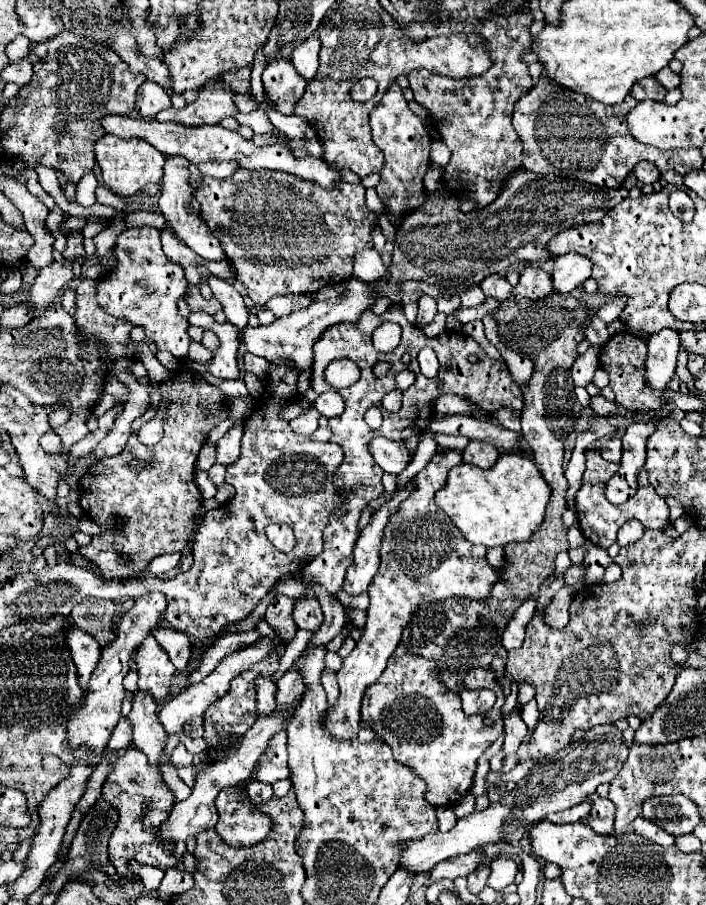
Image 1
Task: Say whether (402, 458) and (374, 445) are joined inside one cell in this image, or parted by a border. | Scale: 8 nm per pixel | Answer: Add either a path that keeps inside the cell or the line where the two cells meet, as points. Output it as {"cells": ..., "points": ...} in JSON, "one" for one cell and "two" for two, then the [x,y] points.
{"cells":"one","points":[[393,450]]}

